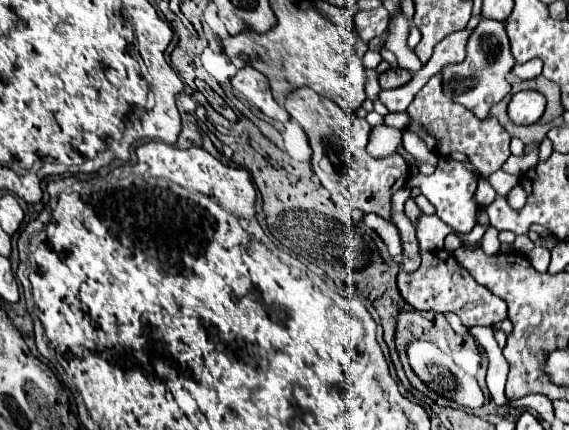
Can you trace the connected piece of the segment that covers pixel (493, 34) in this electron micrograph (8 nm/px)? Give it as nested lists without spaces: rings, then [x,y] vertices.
[[[481,19],[481,23],[473,29],[473,37],[469,37],[465,61],[447,65],[441,71],[443,93],[451,95],[453,101],[457,101],[463,107],[467,107],[469,111],[473,111],[473,115],[477,115],[479,119],[487,119],[491,105],[499,103],[511,91],[507,75],[511,73],[513,65],[515,65],[515,57],[511,55],[509,39],[507,39],[503,23],[497,23],[491,19]]]

